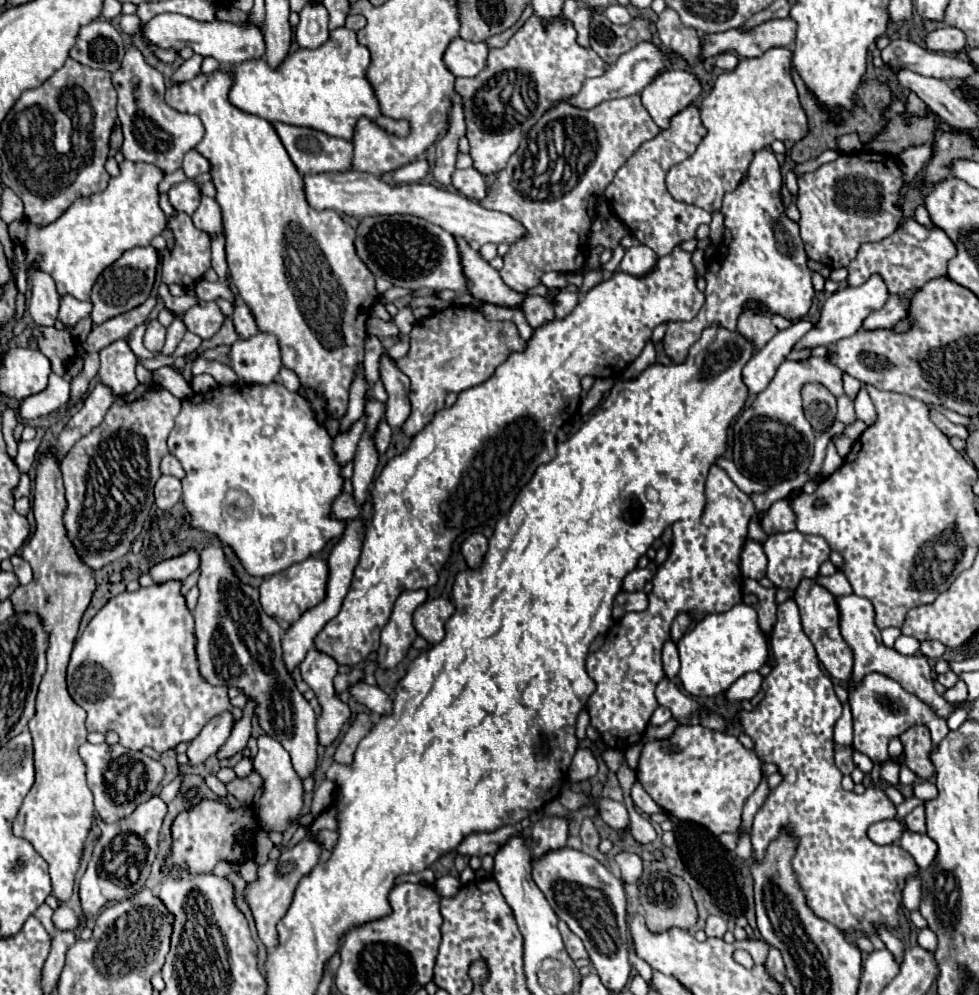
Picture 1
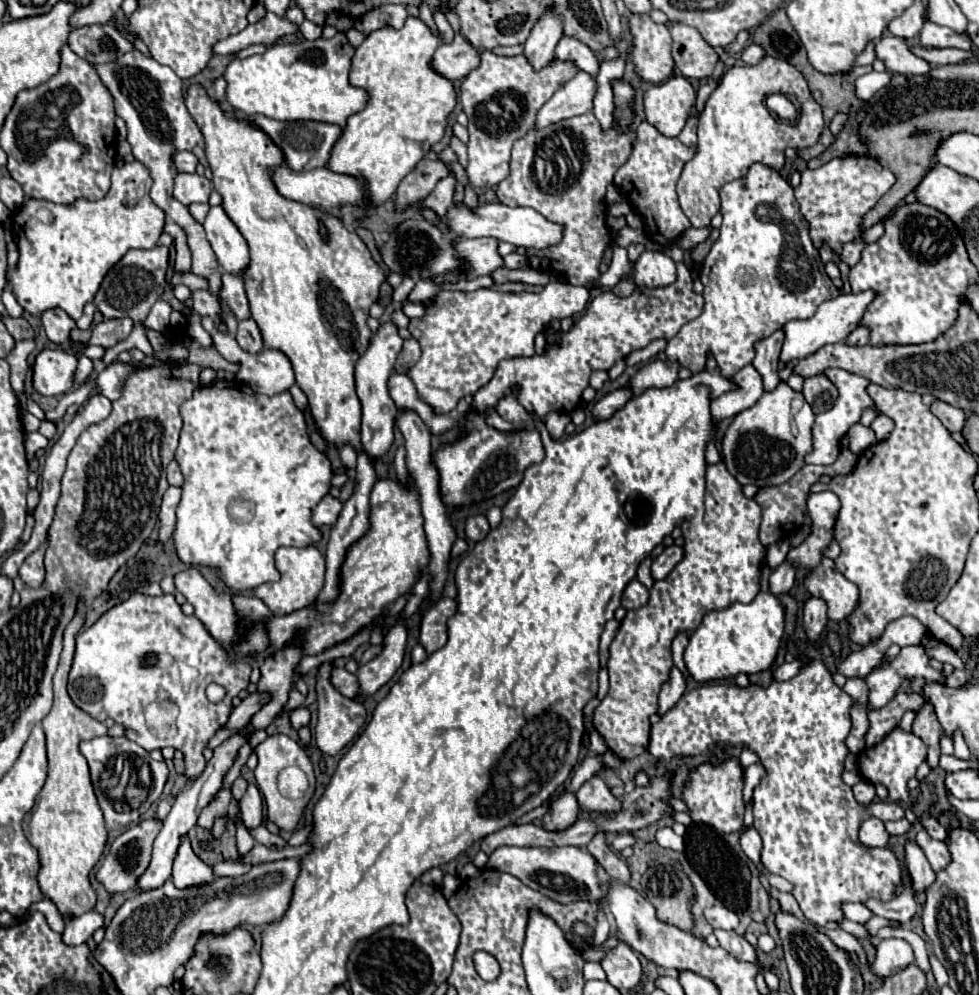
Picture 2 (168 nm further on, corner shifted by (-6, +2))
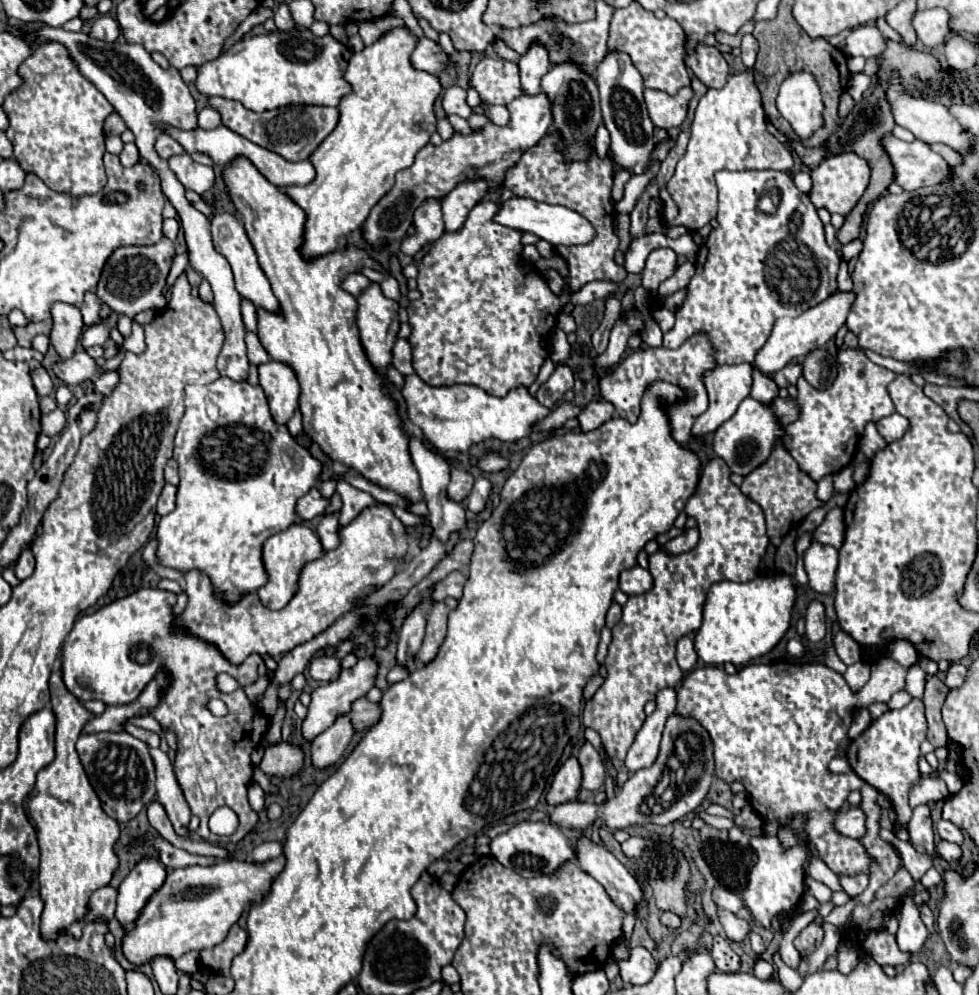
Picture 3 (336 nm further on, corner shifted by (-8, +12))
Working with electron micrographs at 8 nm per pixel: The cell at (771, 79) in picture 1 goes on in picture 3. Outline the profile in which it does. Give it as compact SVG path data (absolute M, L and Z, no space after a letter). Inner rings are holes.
M746 68L740 74L732 74L724 88L710 88L702 98L694 114L690 128L690 142L684 158L678 162L674 176L668 182L668 190L678 204L680 214L672 226L690 226L698 230L708 224L718 212L718 190L714 174L718 170L782 170L792 168L792 154L766 130L766 112L762 92L758 90L754 68Z

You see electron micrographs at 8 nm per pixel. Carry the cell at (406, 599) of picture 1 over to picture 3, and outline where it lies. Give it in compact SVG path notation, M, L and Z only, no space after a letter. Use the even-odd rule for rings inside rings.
M360 658L356 662L356 666L348 668L348 670L342 670L340 672L340 678L334 680L334 682L328 682L320 688L316 688L312 692L312 702L308 706L308 716L302 724L302 732L308 740L312 740L314 736L318 736L322 730L326 730L328 726L332 726L334 718L338 714L346 714L350 710L350 706L358 700L358 698L364 698L368 694L368 690L374 686L374 678L378 674L378 660L376 658Z

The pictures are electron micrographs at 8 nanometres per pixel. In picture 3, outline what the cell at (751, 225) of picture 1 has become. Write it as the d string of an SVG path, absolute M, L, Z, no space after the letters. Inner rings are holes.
M744 170L716 174L720 196L718 228L710 232L706 244L698 250L696 274L688 284L688 298L676 310L676 324L664 334L664 348L680 348L686 338L706 332L712 340L712 356L718 366L752 362L756 352L772 334L774 322L782 316L794 318L820 304L836 292L838 256L824 240L824 226L810 198L800 192L788 172Z

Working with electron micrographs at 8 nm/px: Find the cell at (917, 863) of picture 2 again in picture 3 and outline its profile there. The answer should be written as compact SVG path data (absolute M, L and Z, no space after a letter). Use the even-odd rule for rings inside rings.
M916 806L914 808L912 818L908 822L908 834L910 834L910 844L916 848L916 852L936 858L934 832L932 832L932 820L930 820L930 808L928 806Z

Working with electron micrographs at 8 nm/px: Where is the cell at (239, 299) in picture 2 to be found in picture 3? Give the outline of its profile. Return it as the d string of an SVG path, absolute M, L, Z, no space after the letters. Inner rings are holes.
M242 300L242 318L248 330L256 330L256 306L250 300Z

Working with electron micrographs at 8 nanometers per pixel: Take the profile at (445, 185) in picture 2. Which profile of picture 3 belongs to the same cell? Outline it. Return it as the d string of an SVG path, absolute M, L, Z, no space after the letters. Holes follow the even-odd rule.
M428 198L420 208L414 212L414 236L402 242L402 252L414 256L424 244L436 242L444 234L444 220L442 220L442 200Z

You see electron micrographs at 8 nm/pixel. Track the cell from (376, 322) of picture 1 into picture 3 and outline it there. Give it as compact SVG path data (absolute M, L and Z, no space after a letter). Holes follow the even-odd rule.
M398 338L396 344L394 344L394 368L400 372L400 374L412 374L412 344L408 338Z

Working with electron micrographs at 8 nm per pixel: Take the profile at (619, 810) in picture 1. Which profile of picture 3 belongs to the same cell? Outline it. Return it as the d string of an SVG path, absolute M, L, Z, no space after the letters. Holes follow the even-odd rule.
M586 742L578 752L578 762L582 768L582 788L586 790L600 790L604 786L604 764L600 754L592 748L592 744Z

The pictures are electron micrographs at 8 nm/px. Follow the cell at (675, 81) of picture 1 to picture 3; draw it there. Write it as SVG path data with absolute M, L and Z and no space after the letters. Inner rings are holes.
M684 86L678 94L670 96L662 90L644 90L644 100L648 104L648 114L658 128L678 128L688 112L688 102L692 98L692 88Z

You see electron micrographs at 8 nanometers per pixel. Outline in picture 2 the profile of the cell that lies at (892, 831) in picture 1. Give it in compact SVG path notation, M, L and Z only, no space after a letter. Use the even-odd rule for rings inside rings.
M870 816L870 818L866 818L866 820L860 824L858 840L860 840L864 846L886 846L888 840L890 840L890 836L888 836L888 832L884 830L882 820Z

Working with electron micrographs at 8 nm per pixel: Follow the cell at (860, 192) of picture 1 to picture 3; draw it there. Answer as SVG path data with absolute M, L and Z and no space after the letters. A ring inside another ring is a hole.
M840 152L840 156L824 156L822 162L814 170L810 170L810 176L812 176L812 190L808 194L810 202L816 208L826 208L830 214L840 214L846 218L868 188L870 168L868 160L856 156L856 152Z

